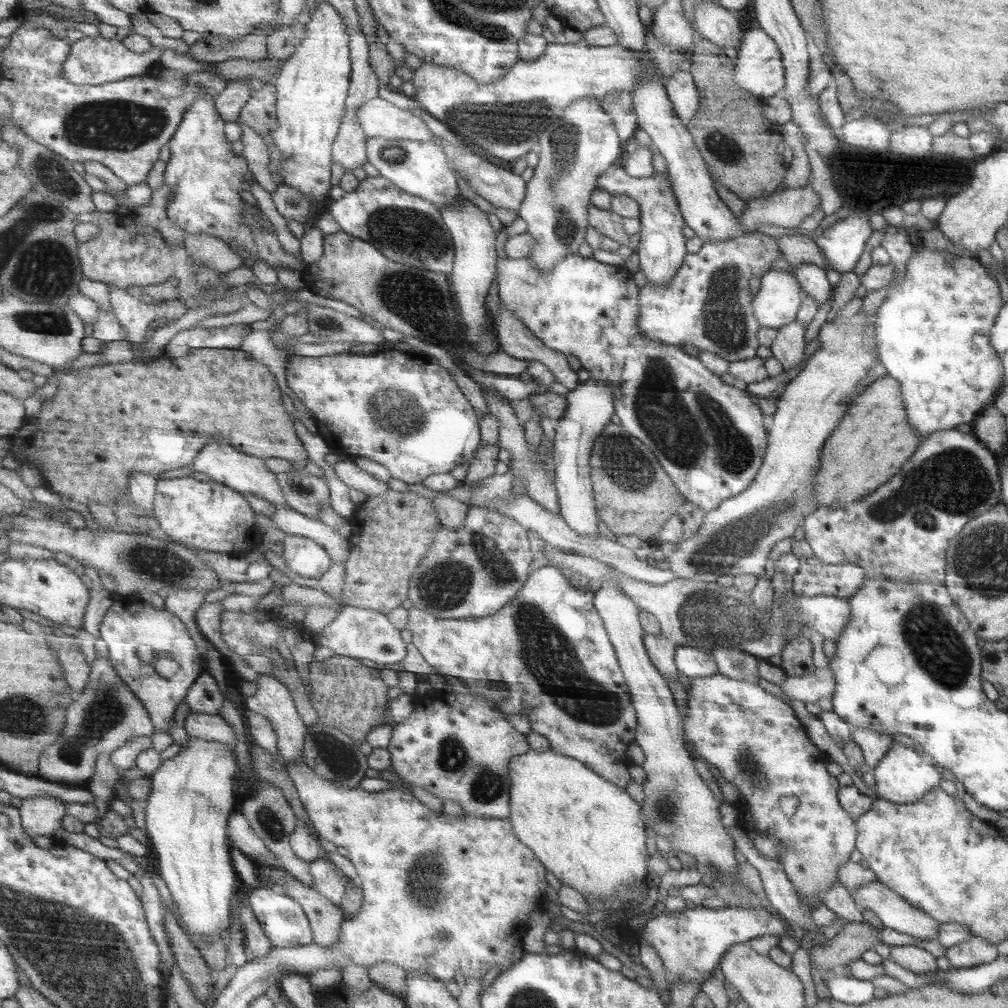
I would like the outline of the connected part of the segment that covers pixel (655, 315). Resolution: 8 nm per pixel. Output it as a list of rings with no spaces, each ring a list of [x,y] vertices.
[[[735,229],[729,233],[725,241],[703,241],[698,252],[687,253],[675,276],[667,282],[667,286],[659,286],[647,282],[640,288],[640,308],[637,315],[637,330],[643,338],[663,342],[663,344],[691,344],[699,350],[706,350],[719,355],[727,362],[745,360],[755,357],[759,340],[757,331],[760,327],[751,308],[752,294],[749,291],[749,278],[761,278],[769,270],[774,260],[781,256],[776,238],[758,231],[751,234]]]

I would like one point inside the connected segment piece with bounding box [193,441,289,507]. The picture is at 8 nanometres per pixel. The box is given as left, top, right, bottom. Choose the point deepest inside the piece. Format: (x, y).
(223, 463)

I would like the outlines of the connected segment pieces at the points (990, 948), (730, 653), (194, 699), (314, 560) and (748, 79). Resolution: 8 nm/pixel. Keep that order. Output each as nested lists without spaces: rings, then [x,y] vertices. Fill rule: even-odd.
[[[969,936],[956,946],[946,950],[944,956],[951,967],[970,968],[996,960],[995,945],[985,943],[981,938]]]
[[[710,647],[717,673],[737,680],[757,683],[760,678],[757,674],[757,661],[760,659],[739,649],[725,647]]]
[[[203,671],[196,680],[196,684],[189,689],[185,710],[219,714],[223,701],[225,701],[225,695],[221,694],[217,680],[208,671]]]
[[[289,534],[283,549],[285,563],[298,575],[319,580],[334,565],[329,551],[315,539]]]
[[[747,29],[743,32],[737,49],[737,57],[733,67],[733,82],[759,99],[773,96],[782,89],[784,84],[784,68],[781,62],[781,54],[773,40],[760,29]]]

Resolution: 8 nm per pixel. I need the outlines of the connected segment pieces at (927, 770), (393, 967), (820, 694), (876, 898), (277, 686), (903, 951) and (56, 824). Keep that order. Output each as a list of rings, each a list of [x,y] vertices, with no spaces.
[[[893,742],[885,756],[872,768],[875,778],[875,794],[878,798],[895,802],[895,804],[911,804],[921,799],[924,794],[935,788],[941,778],[936,770],[936,765],[929,762],[925,754],[919,755],[911,747],[905,747],[901,743]]]
[[[375,962],[367,970],[373,983],[381,985],[382,988],[400,996],[408,1003],[406,998],[408,972],[401,966],[393,962]]]
[[[828,667],[817,668],[803,676],[787,676],[778,686],[787,698],[817,703],[821,698],[832,698],[835,678]]]
[[[877,880],[861,883],[853,889],[852,898],[861,910],[871,910],[885,931],[890,928],[920,941],[936,940],[939,922],[913,908],[883,883]]]
[[[259,673],[256,686],[256,693],[245,697],[246,708],[262,714],[273,723],[275,733],[278,735],[279,753],[287,759],[287,765],[295,763],[297,759],[305,759],[305,738],[309,727],[303,722],[303,718],[299,714],[291,690],[274,674],[266,673]]]
[[[917,946],[890,947],[889,959],[914,974],[927,975],[937,971],[936,958]]]
[[[34,796],[22,799],[18,808],[22,814],[22,822],[29,836],[47,836],[61,828],[63,818],[67,816],[67,803],[54,796]]]

